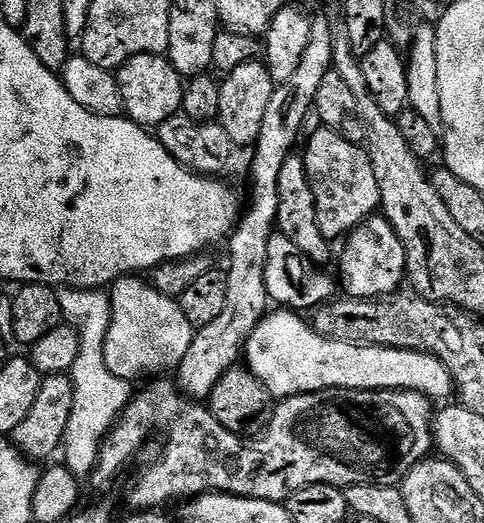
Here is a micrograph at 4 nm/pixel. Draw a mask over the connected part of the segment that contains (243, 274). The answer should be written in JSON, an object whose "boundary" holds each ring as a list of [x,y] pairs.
{"boundary":[[[315,16],[311,22],[309,30],[309,46],[305,50],[305,58],[301,58],[297,71],[289,78],[289,82],[276,87],[273,98],[269,98],[269,107],[265,110],[265,118],[261,122],[261,134],[256,138],[251,156],[251,193],[245,196],[245,207],[241,215],[235,221],[235,230],[231,233],[226,241],[225,249],[231,255],[231,261],[227,264],[225,271],[225,310],[209,322],[209,326],[196,331],[193,342],[186,352],[185,358],[181,358],[177,369],[177,385],[179,391],[188,398],[188,400],[203,402],[213,394],[213,386],[221,382],[221,374],[225,374],[231,368],[240,363],[247,347],[247,339],[253,334],[253,330],[267,315],[269,311],[269,301],[267,299],[267,287],[265,286],[265,258],[269,251],[269,238],[276,235],[277,232],[277,181],[281,179],[281,170],[285,167],[285,162],[296,151],[295,143],[304,135],[303,123],[307,120],[307,115],[312,115],[317,98],[317,90],[321,86],[325,74],[333,71],[335,62],[335,32],[331,24],[323,16]]]}

